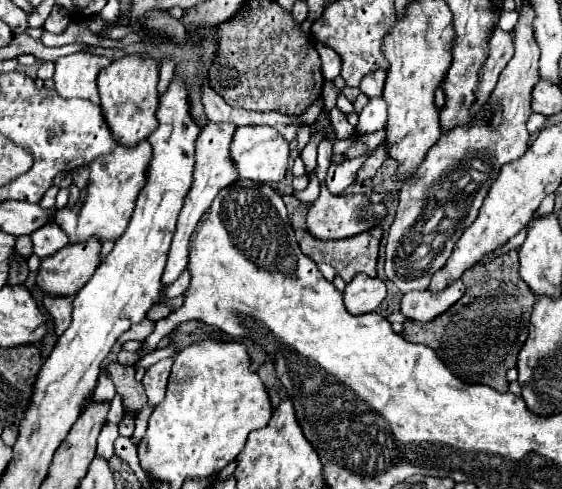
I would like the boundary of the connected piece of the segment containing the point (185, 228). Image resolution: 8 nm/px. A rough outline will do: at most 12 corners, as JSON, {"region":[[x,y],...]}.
{"region":[[206,124],[196,140],[194,180],[162,274],[186,270],[190,236],[214,196],[238,180],[230,160],[234,124]]}

